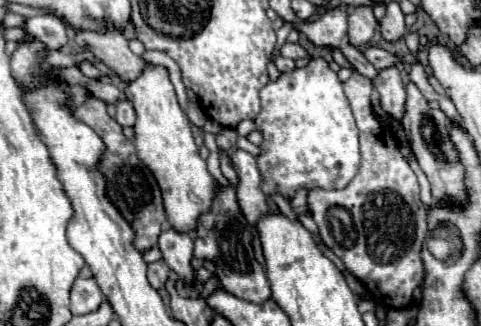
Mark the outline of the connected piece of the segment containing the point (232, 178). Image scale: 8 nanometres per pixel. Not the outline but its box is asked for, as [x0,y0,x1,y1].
[220,151,238,187]

